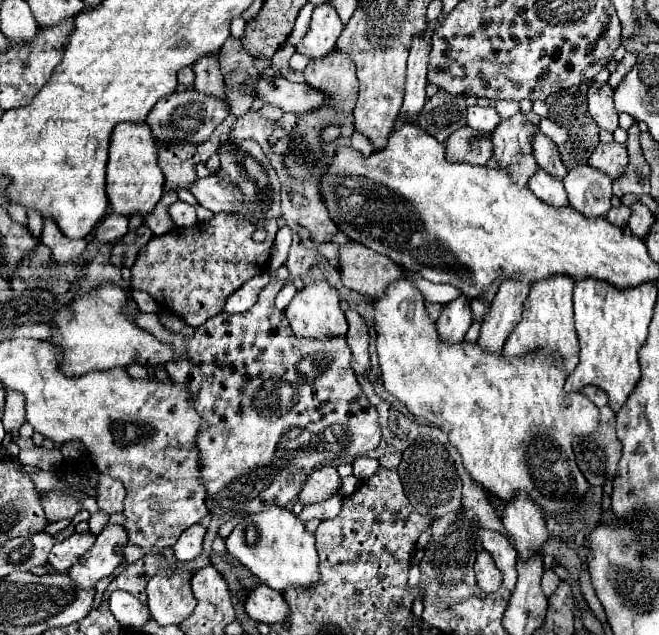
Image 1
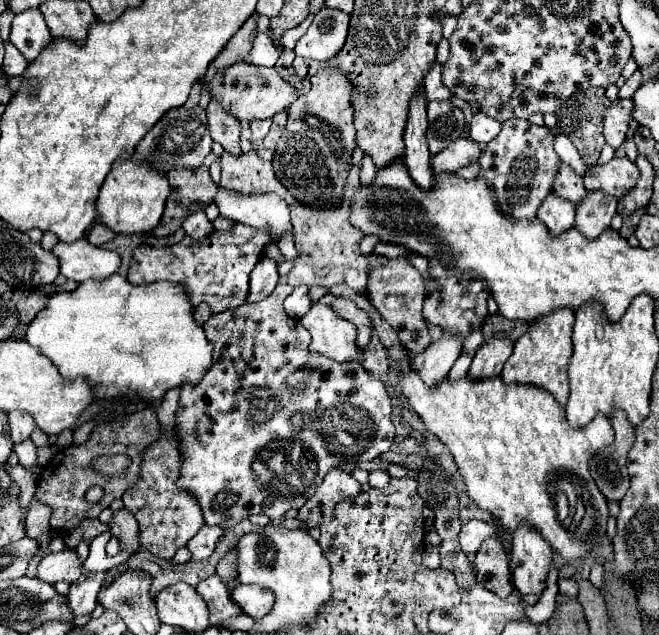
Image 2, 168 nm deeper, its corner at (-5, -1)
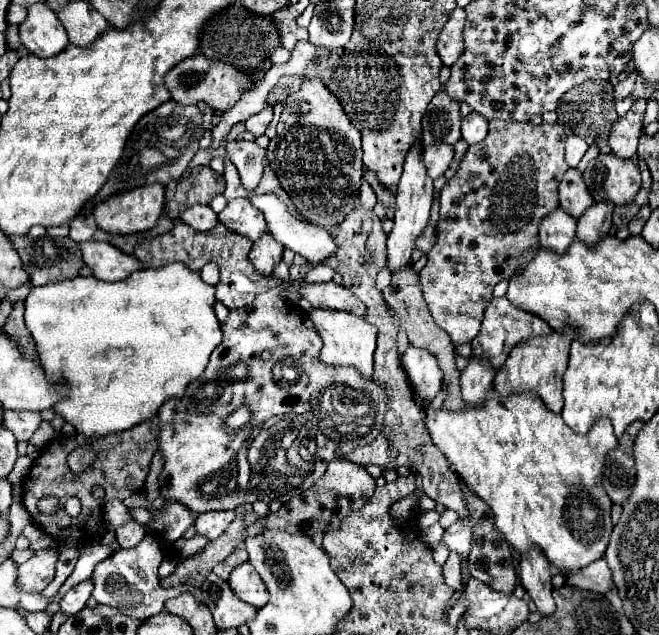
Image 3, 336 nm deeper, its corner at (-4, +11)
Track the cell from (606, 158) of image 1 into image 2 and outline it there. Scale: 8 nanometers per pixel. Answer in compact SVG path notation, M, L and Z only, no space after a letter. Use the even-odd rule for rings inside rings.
M617 156L603 166L589 168L583 180L587 190L603 190L619 200L625 192L637 186L639 170L627 156Z

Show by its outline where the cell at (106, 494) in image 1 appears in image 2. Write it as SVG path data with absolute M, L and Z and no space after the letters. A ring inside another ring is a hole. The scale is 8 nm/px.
M129 510L115 512L109 526L111 526L111 534L119 540L121 550L129 554L139 550L139 526L133 514L129 514Z

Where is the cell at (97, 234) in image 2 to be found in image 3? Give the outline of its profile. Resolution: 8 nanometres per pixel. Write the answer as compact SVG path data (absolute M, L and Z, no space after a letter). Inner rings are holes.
M82 214L78 216L72 224L70 224L70 238L74 242L84 242L84 240L92 240L94 232L96 232L96 220L92 214Z

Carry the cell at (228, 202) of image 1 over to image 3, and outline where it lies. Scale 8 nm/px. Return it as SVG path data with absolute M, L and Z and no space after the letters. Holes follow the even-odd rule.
M268 192L268 194L262 194L262 196L250 196L248 200L250 200L250 204L252 204L254 208L258 208L258 210L264 214L266 224L268 224L268 230L270 230L270 234L274 236L274 240L278 240L280 244L284 244L284 246L290 248L292 252L304 256L308 262L318 264L318 262L326 260L328 256L332 256L332 252L336 252L336 244L334 244L334 240L332 240L332 236L328 234L326 228L296 220L296 218L290 214L290 210L286 208L286 204L284 204L274 192Z

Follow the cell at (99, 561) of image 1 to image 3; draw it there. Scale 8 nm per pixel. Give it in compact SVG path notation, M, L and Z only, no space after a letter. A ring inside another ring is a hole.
M82 580L80 584L76 584L76 588L70 588L64 594L64 598L60 600L60 610L64 614L70 614L70 616L78 614L86 606L86 600L90 598L92 588L94 588L92 580Z

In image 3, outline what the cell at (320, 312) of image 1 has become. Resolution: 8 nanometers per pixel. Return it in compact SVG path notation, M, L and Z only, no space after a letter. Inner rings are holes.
M312 308L308 312L308 318L312 320L316 332L324 340L320 360L330 366L354 366L358 368L366 378L372 376L372 356L376 348L376 328L368 324L364 318L340 310L328 310L328 308Z

